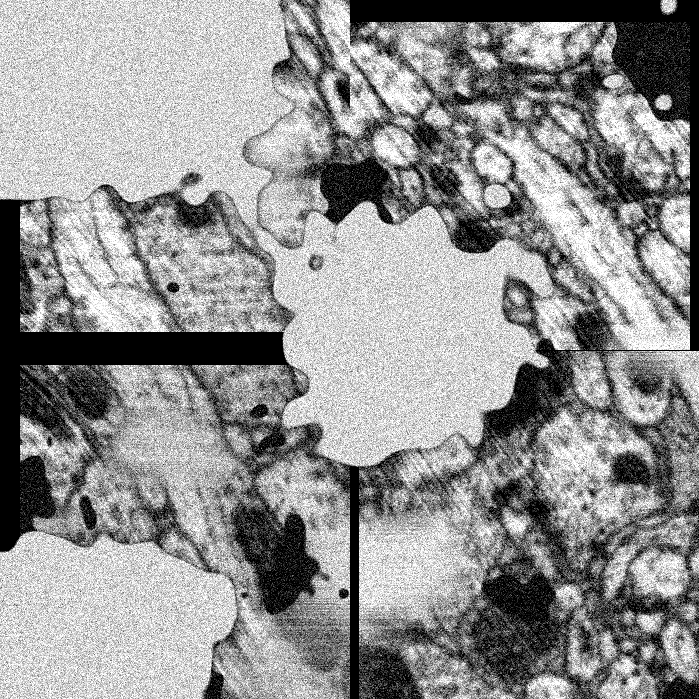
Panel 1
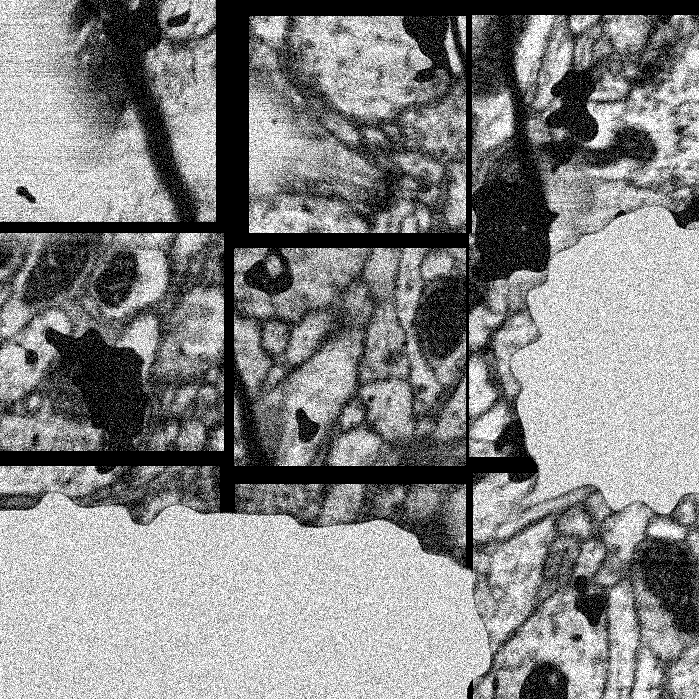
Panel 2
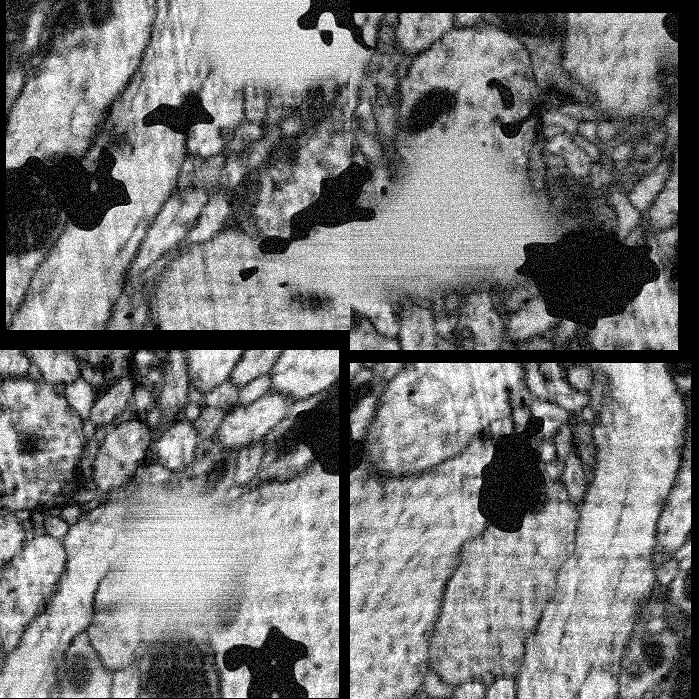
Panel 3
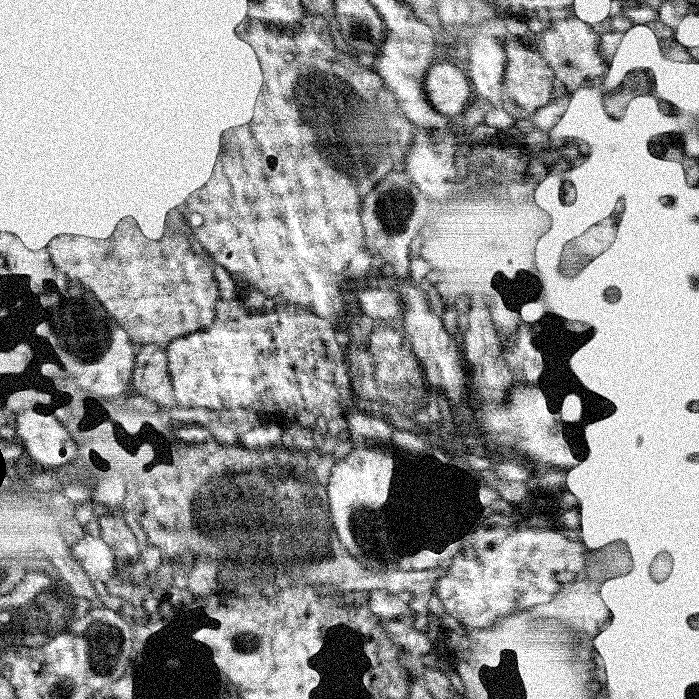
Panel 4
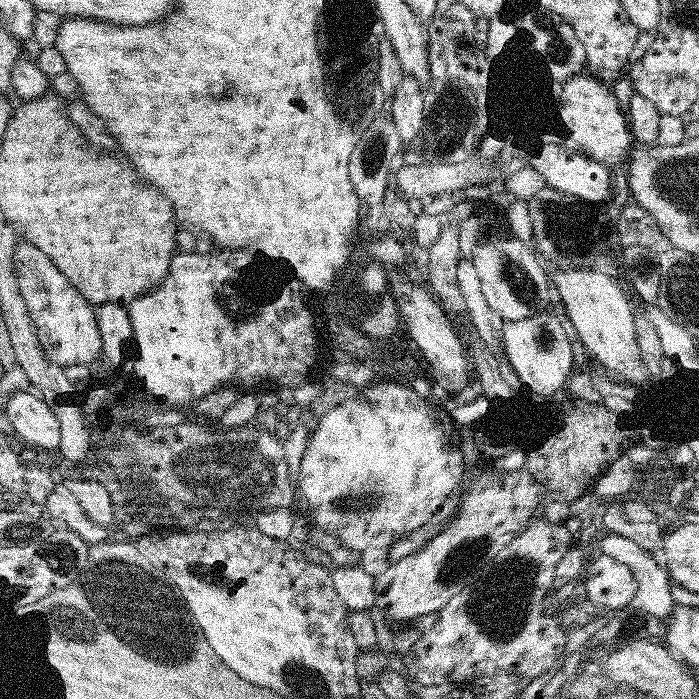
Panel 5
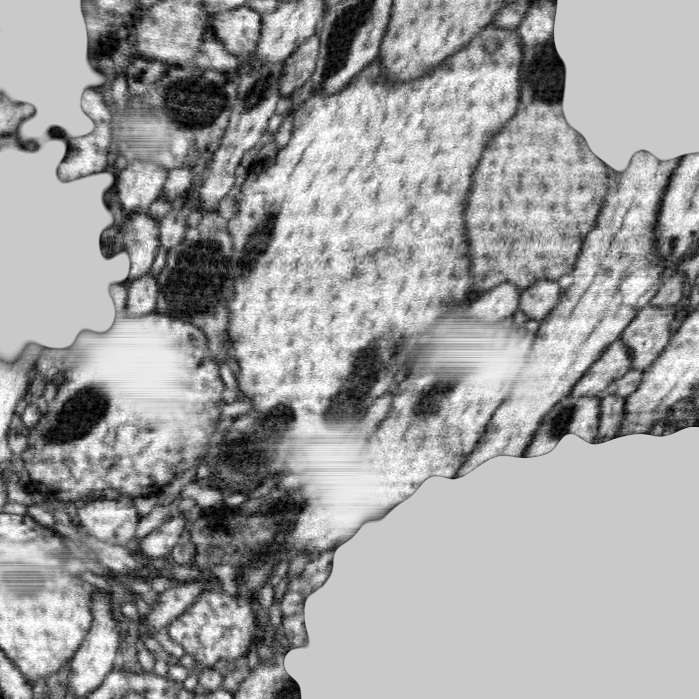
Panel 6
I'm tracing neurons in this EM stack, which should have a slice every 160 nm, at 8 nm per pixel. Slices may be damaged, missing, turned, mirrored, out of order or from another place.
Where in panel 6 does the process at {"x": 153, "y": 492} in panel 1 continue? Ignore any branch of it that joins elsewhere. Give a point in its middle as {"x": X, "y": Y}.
{"x": 614, "y": 363}

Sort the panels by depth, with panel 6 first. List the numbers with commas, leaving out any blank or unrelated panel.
6, 3, 1, 2, 5, 4

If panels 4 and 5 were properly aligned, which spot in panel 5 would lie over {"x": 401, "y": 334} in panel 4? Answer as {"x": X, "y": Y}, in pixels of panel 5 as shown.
{"x": 367, "y": 272}

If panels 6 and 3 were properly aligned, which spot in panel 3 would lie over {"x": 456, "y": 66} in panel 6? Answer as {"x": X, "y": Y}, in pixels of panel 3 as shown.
{"x": 425, "y": 489}

